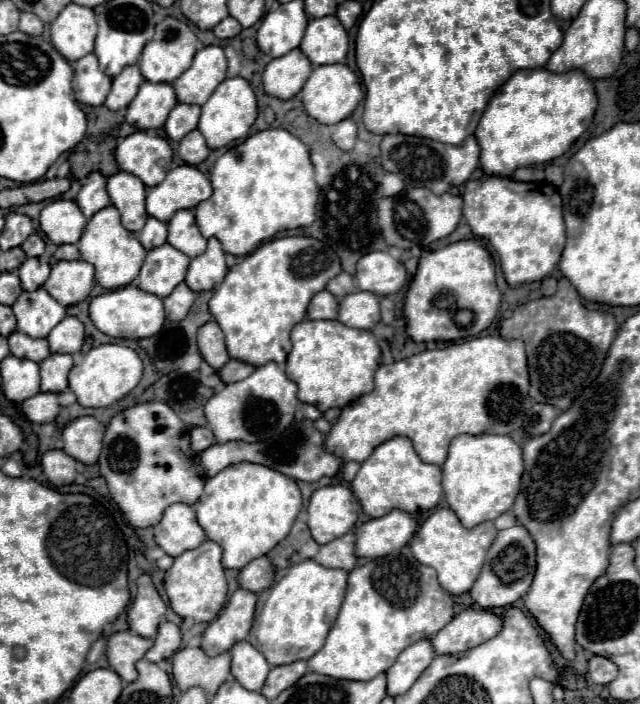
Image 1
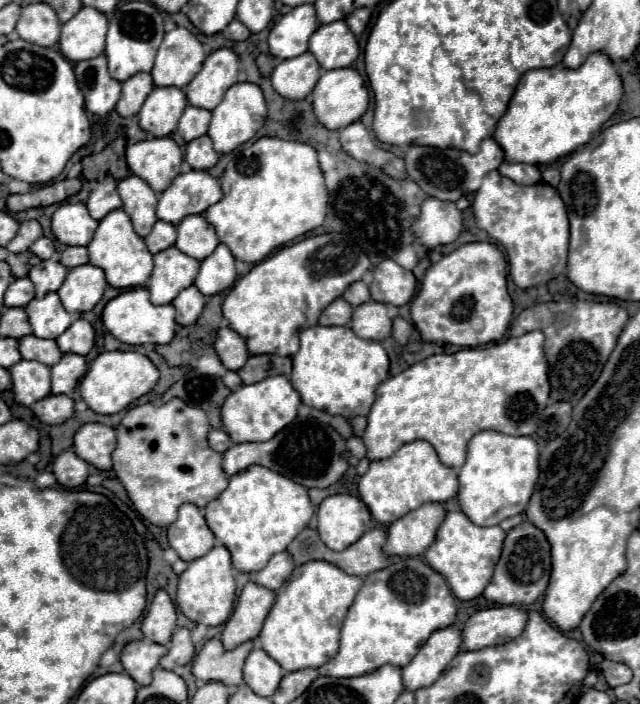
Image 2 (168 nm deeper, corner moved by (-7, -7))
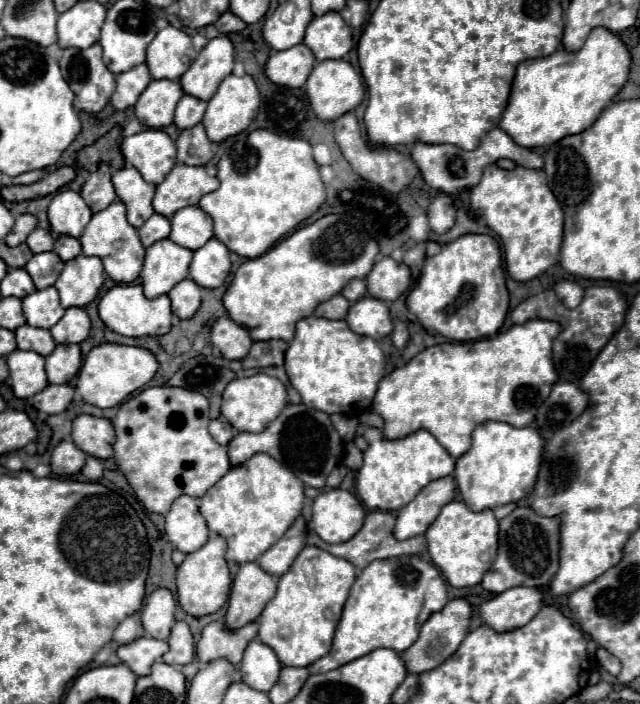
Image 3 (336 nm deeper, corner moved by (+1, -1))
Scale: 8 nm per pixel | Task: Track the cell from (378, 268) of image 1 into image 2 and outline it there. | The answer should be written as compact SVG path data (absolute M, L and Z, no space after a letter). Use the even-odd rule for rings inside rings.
M392 259L380 261L372 269L372 283L370 283L370 293L374 301L380 303L390 303L390 305L406 305L416 291L416 277L412 271L406 271L404 267L396 265Z

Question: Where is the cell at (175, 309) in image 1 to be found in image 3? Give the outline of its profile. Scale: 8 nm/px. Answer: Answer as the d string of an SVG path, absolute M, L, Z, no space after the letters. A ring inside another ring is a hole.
M192 279L180 281L180 283L168 293L168 297L170 297L170 301L172 301L172 311L174 311L174 315L178 315L180 319L192 317L192 315L198 311L200 303L202 303L200 293L202 293L202 289L200 289Z

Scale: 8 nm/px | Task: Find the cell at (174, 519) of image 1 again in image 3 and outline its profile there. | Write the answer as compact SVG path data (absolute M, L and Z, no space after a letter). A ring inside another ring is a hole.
M180 495L172 503L166 515L166 535L168 541L182 553L192 553L208 541L210 531L194 497Z

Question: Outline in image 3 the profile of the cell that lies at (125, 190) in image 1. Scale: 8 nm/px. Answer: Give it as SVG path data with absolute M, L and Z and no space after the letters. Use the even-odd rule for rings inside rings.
M124 167L112 175L112 183L116 189L116 195L126 205L128 211L128 223L132 227L144 225L144 221L154 213L152 209L152 197L156 187L148 185L140 173L132 167Z

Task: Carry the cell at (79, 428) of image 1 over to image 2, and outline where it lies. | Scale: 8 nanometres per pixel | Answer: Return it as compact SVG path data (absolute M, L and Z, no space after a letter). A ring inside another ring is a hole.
M86 423L74 435L74 451L86 463L100 471L112 467L112 449L116 447L116 433L102 423ZM114 439L114 441L112 441Z

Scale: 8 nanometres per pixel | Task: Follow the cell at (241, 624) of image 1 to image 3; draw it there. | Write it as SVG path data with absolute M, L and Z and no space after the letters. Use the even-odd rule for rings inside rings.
M256 561L240 565L234 577L226 611L226 625L240 629L260 617L264 605L276 595L278 579L260 569Z

